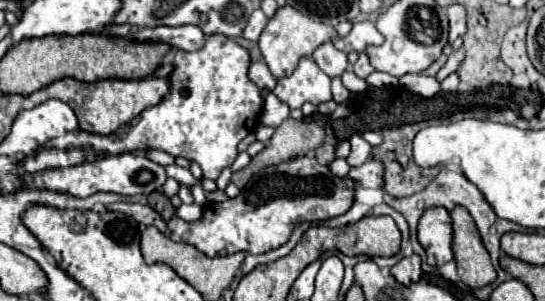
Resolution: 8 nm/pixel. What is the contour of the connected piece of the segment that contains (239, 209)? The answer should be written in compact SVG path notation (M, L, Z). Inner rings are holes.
M309 154L265 168L255 174L235 198L205 204L201 220L185 222L179 216L173 216L167 226L171 240L191 244L209 258L233 252L265 254L283 246L297 224L319 222L345 214L353 206L353 194L355 182L349 176L333 176L329 166L319 164L317 158Z

